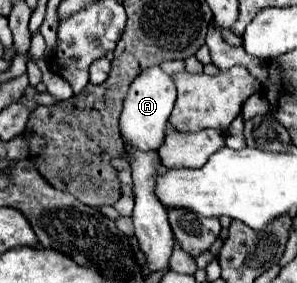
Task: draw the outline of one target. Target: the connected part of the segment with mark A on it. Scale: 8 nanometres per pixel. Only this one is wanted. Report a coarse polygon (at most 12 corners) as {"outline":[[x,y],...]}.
{"outline":[[159,66],[141,72],[123,102],[127,146],[159,150],[175,84]]}

